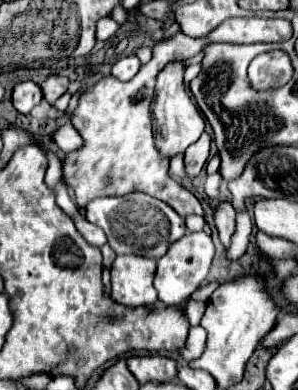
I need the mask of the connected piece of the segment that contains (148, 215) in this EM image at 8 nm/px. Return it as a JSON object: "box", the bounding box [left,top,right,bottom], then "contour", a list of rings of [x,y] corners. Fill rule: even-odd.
{"box":[85,191,187,261],"contour":[[[141,191],[123,197],[99,197],[87,203],[85,219],[105,231],[107,243],[117,255],[141,255],[155,261],[161,259],[167,249],[187,233],[183,217],[175,213],[171,205]]]}

